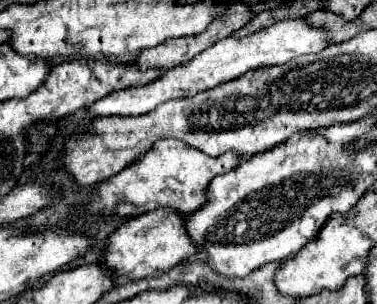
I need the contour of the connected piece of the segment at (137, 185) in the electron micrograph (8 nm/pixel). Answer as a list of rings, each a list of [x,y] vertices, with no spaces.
[[[157,140],[157,144],[145,154],[145,160],[131,164],[117,176],[99,184],[93,200],[87,204],[87,216],[139,216],[149,210],[171,206],[181,214],[191,214],[207,202],[207,188],[217,174],[233,170],[241,162],[241,154],[225,152],[221,156],[207,156],[181,144],[177,140]]]

